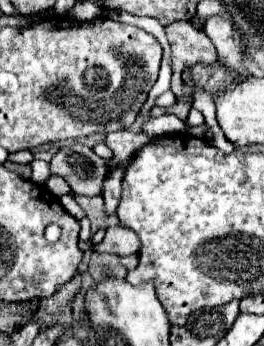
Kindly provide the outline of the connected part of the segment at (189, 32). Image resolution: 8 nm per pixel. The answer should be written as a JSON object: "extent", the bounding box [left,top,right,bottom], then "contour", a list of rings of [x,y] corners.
{"extent":[165,22,217,98],"contour":[[[173,22],[165,26],[165,34],[171,46],[171,90],[181,98],[183,80],[181,74],[185,68],[195,64],[211,66],[217,62],[217,52],[211,40],[203,30],[197,30],[191,22]]]}

